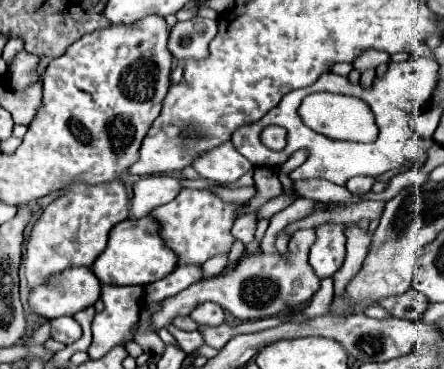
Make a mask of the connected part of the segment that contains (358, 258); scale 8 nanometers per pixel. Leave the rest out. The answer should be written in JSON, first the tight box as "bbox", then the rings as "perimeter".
{"bbox":[332,223,372,297],"perimeter":[[[352,223],[346,229],[346,257],[342,267],[332,275],[334,279],[334,297],[344,297],[348,283],[356,277],[356,273],[362,269],[362,263],[370,251],[372,233],[362,229],[358,223]]]}

